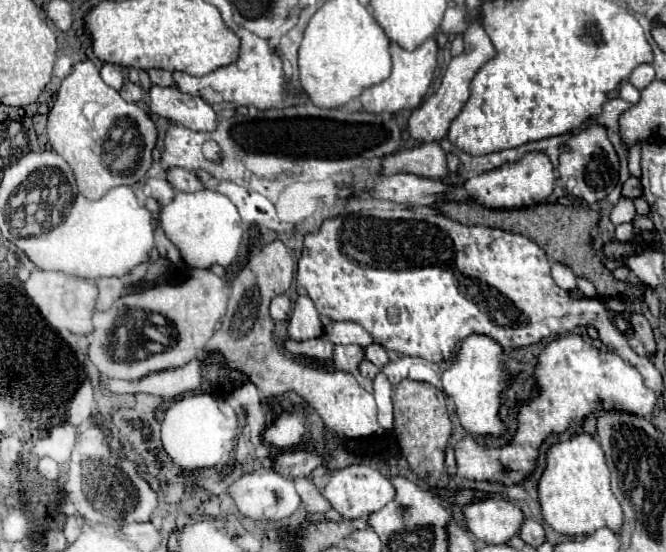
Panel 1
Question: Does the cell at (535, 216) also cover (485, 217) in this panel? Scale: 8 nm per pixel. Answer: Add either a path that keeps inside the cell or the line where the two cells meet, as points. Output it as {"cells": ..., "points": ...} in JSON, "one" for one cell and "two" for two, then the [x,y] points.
{"cells":"one","points":[[510,219]]}

